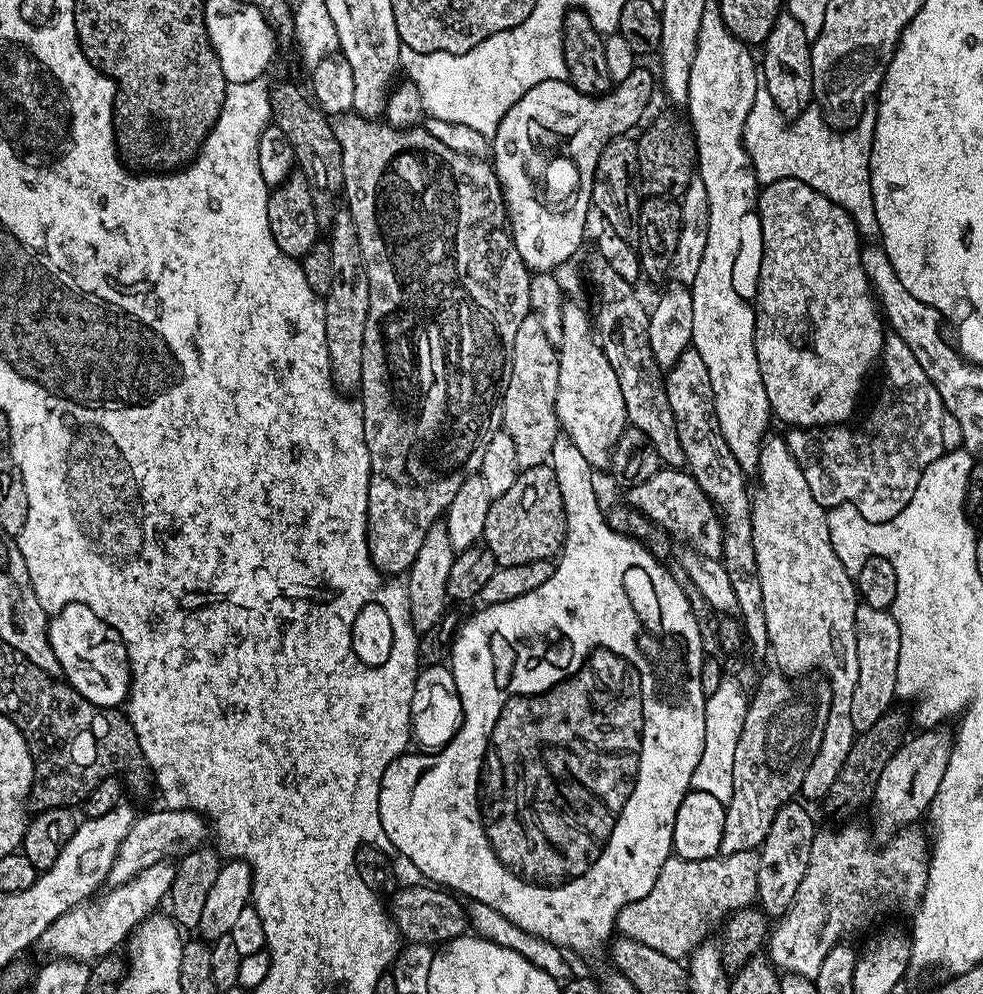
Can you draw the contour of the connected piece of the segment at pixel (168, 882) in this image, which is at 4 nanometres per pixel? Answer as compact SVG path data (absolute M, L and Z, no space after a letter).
M160 861L139 871L134 879L113 885L101 902L98 898L76 904L66 914L60 915L44 931L38 941L48 953L58 958L92 962L103 956L111 955L127 941L137 925L151 915L160 900L169 895L175 878L176 867L171 861Z

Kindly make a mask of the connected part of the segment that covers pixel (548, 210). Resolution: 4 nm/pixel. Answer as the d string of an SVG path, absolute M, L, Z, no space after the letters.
M637 66L613 88L616 89L603 96L588 96L567 80L538 82L538 86L512 104L492 137L490 154L504 196L509 231L519 257L529 271L555 271L556 266L568 261L579 250L586 232L588 212L592 210L593 178L601 150L614 137L633 131L631 128L643 118L652 95L658 92L658 80L653 69L651 72L644 66Z

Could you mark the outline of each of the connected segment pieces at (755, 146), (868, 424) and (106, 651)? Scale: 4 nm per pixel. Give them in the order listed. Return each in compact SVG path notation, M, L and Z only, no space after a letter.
M762 80L756 85L754 104L750 106L750 114L743 126L744 149L748 152L752 169L756 172L757 181L761 185L773 184L779 180L806 182L806 186L818 190L818 194L822 194L831 200L842 202L844 209L852 216L852 221L859 228L861 237L872 238L877 235L878 229L868 167L870 166L872 135L874 134L875 125L876 109L872 106L864 108L860 119L843 130L837 130L816 110L803 112L799 118L788 123L778 110L778 106L775 105L766 84Z
M895 334L884 337L882 365L884 376L888 379L889 392L880 400L880 405L864 420L864 432L851 432L848 426L829 426L815 430L792 430L787 433L788 449L798 462L802 474L806 474L806 486L810 486L810 494L825 509L852 504L862 512L863 517L870 520L886 520L894 518L899 511L914 498L914 490L930 462L944 455L942 444L942 420L945 414L944 403L934 390L930 378L926 378L926 370L922 370L922 362L914 358L914 350L902 342Z
M67 604L55 613L48 622L48 637L50 646L58 658L63 679L72 685L72 689L82 698L94 702L100 708L119 709L120 703L130 696L130 665L128 648L121 642L119 635L109 628L106 622L95 619L85 604Z

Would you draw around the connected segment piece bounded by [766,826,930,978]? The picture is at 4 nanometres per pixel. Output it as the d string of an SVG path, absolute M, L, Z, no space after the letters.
M908 826L897 831L880 849L872 848L874 840L869 829L868 832L864 828L817 831L806 874L792 905L767 937L767 959L781 973L814 978L822 970L826 954L851 932L860 932L883 916L915 913L924 897L930 861L929 837L927 840L918 829Z

